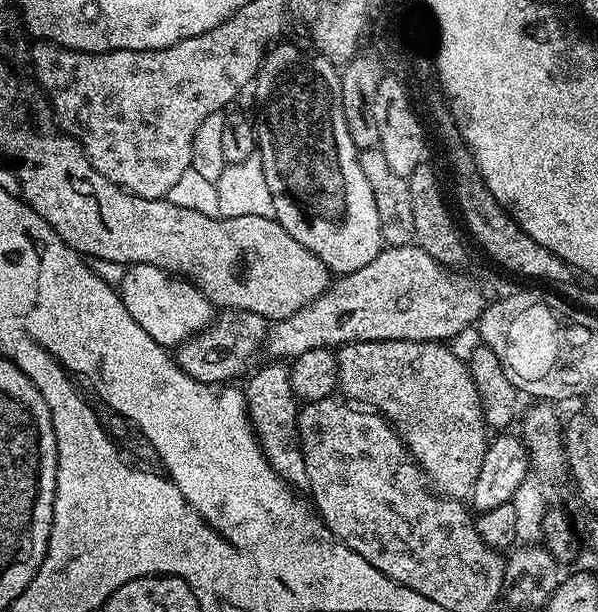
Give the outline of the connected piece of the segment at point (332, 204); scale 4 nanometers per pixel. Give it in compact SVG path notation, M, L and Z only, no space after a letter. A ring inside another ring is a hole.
M284 42L274 45L266 53L255 79L257 98L261 101L255 117L257 150L274 201L273 217L286 232L295 236L295 240L299 240L299 244L303 244L303 248L319 256L334 275L350 274L371 264L371 260L379 256L383 243L375 196L371 196L371 184L367 184L367 176L363 176L358 148L351 140L351 132L347 132L341 75L330 59Z

